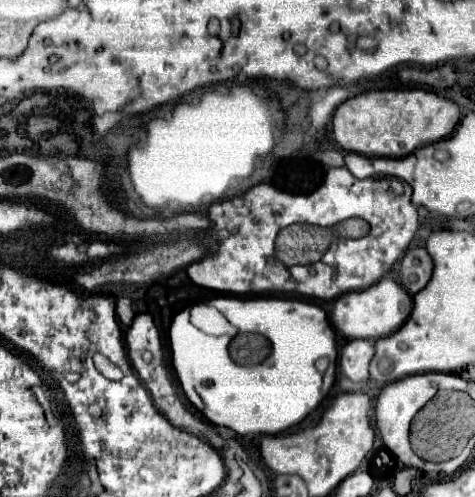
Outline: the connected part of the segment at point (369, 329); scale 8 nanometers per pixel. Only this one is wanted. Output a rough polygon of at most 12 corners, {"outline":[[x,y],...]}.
{"outline":[[394,280],[336,298],[330,320],[346,338],[394,334],[412,296]]}

